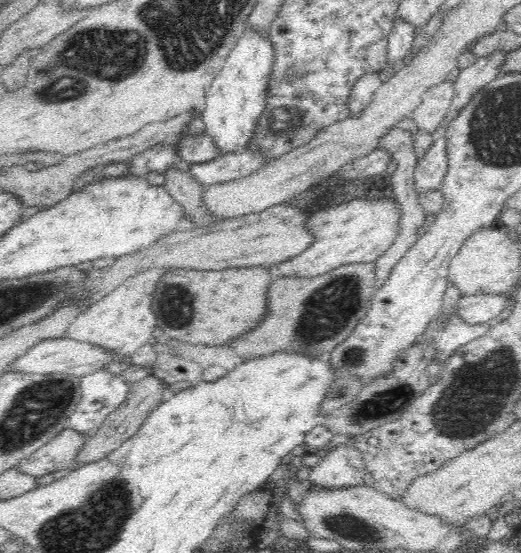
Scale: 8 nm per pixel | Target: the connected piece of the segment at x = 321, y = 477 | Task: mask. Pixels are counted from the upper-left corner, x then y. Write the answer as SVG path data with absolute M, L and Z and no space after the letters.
M354 437L346 445L330 449L312 468L307 484L322 488L341 488L364 484L367 473L362 453L353 445Z

